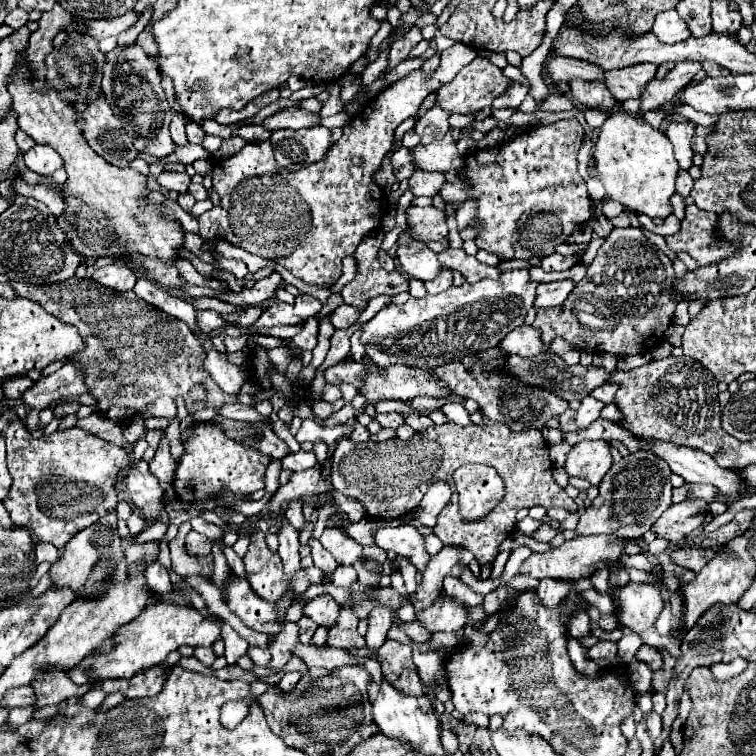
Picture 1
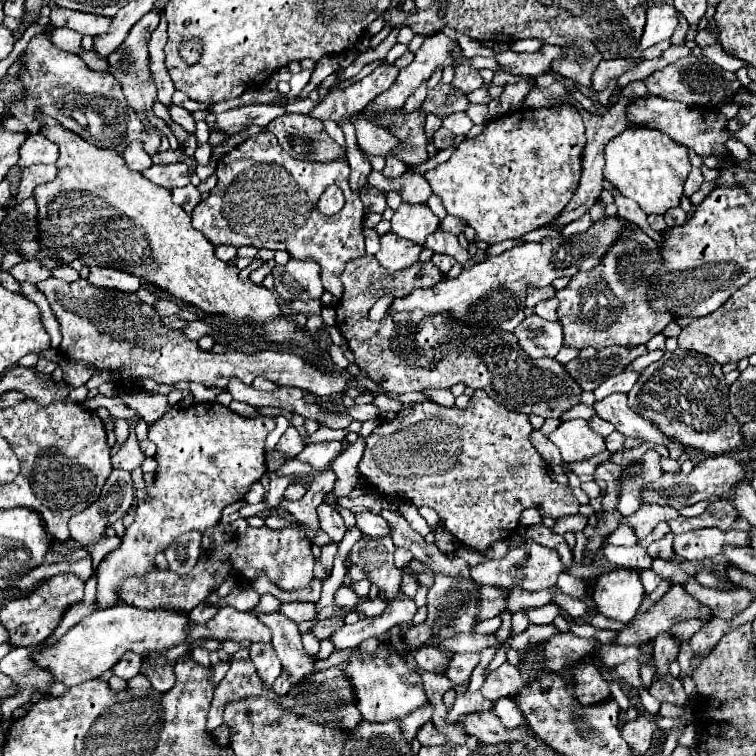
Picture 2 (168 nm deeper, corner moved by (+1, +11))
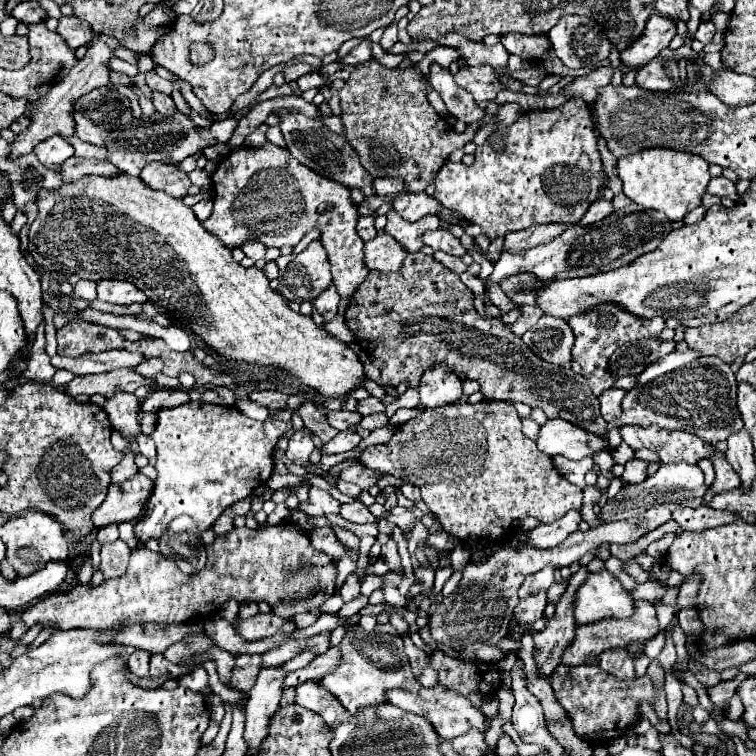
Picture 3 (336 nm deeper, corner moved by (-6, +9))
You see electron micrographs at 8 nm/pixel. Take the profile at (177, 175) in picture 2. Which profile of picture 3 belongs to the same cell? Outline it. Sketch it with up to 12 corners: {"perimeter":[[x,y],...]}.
{"perimeter":[[163,162],[147,164],[141,180],[173,198],[183,198],[191,180]]}

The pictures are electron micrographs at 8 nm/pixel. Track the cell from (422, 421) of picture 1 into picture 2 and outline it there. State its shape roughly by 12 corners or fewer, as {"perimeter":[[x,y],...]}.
{"perimeter":[[386,394],[374,396],[372,404],[378,408],[378,418],[398,412],[400,402]]}

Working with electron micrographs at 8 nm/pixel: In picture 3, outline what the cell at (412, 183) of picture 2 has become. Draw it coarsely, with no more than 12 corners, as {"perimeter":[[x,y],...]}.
{"perimeter":[[407,192],[393,202],[393,210],[409,222],[437,214],[451,224],[459,222],[427,192]]}

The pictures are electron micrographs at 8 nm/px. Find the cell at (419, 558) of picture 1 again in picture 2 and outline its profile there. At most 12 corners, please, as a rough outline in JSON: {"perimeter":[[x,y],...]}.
{"perimeter":[[356,514],[356,526],[366,536],[388,536],[380,514]]}

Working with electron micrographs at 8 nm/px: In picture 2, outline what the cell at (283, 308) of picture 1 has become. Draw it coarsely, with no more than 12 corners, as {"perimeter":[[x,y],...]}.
{"perimeter":[[320,300],[292,302],[292,310],[304,316],[320,314]]}

